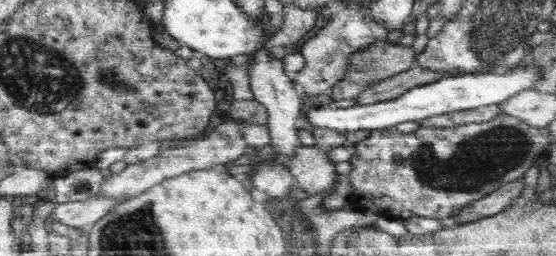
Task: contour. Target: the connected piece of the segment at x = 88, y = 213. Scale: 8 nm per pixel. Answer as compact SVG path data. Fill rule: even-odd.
M92 197L80 202L57 204L52 214L48 216L47 225L60 222L74 228L92 226L98 220L105 218L114 211L122 200L114 197Z

